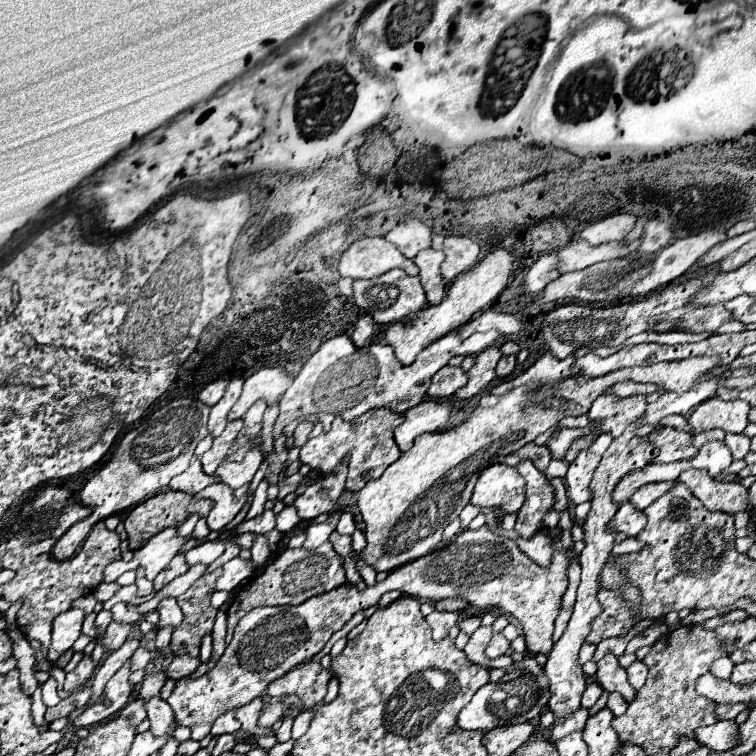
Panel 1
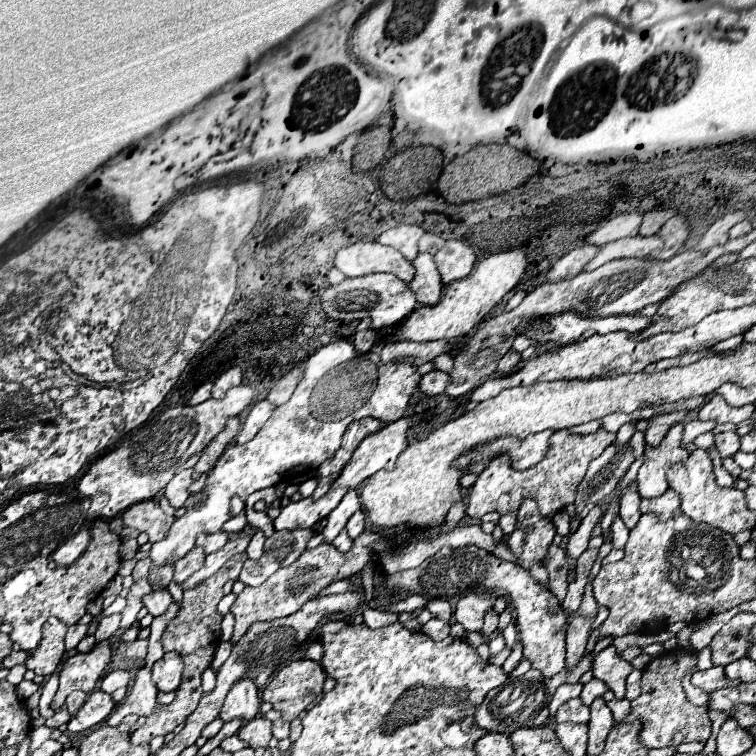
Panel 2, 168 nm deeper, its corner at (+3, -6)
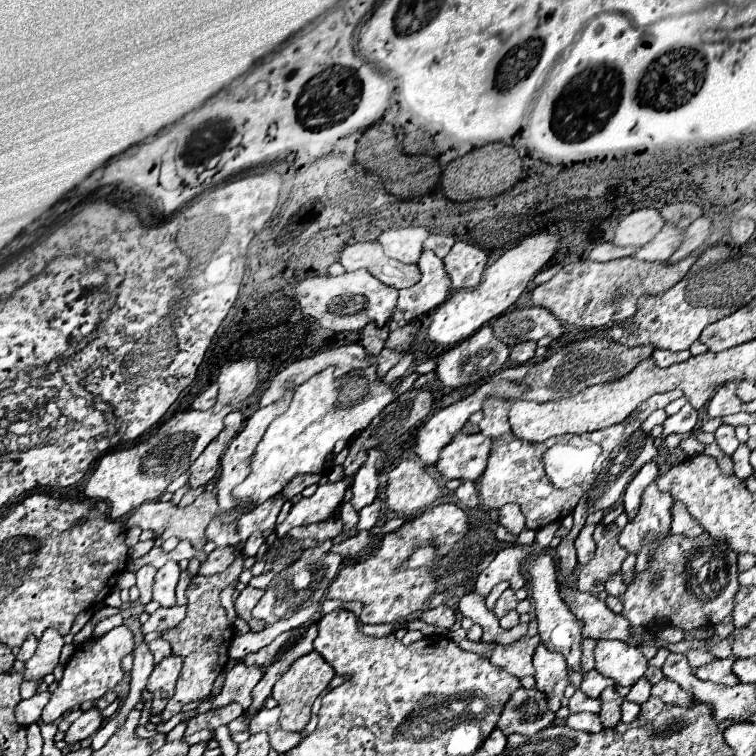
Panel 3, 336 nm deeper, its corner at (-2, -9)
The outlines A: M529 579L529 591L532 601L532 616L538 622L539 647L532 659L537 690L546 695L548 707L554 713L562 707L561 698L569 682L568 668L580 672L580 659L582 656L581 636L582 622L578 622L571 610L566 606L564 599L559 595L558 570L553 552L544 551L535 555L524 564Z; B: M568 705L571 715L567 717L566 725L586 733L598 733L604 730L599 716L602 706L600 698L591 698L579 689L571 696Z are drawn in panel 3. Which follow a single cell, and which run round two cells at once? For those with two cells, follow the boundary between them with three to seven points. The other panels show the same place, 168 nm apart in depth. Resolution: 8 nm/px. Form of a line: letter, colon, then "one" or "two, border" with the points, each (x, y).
A: two, border (539, 643), (542, 643), (554, 652), (560, 653), (568, 667)
B: two, border (571, 714), (576, 712), (594, 712), (598, 714)

